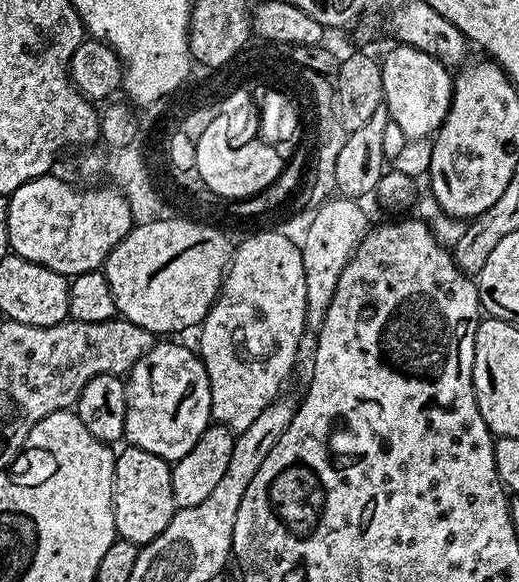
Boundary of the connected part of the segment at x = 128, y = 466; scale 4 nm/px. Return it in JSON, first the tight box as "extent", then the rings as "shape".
{"extent":[112,447,176,546],"shape":[[[125,447],[124,453],[116,456],[116,473],[112,479],[112,509],[116,519],[116,534],[121,540],[129,540],[137,546],[148,544],[166,526],[176,513],[172,464],[141,448]]]}

